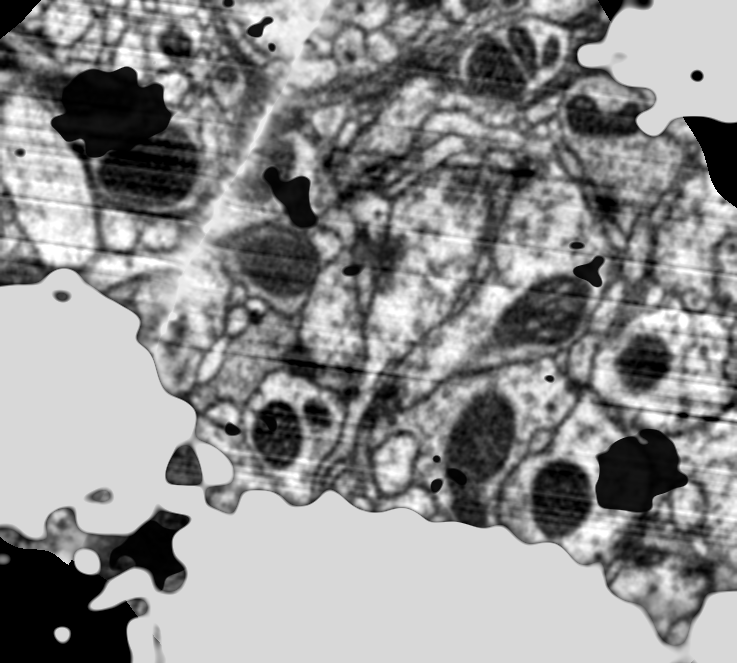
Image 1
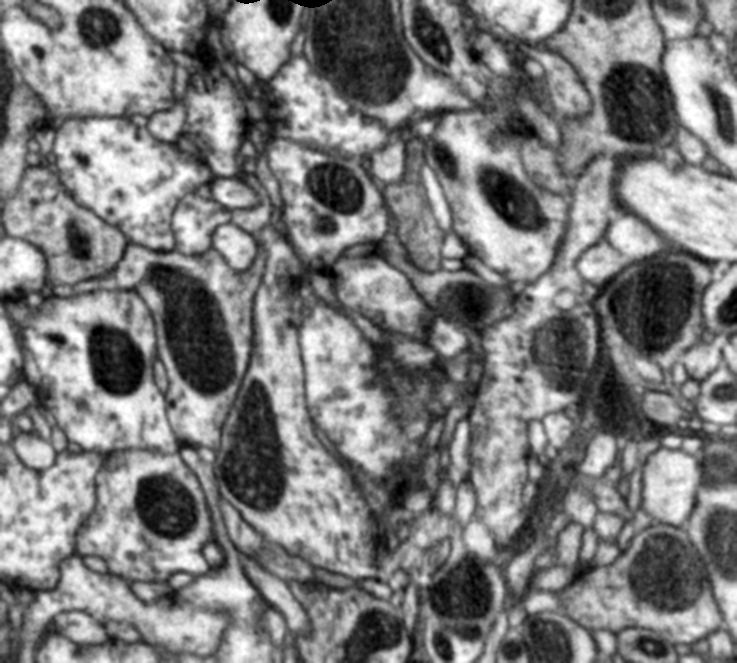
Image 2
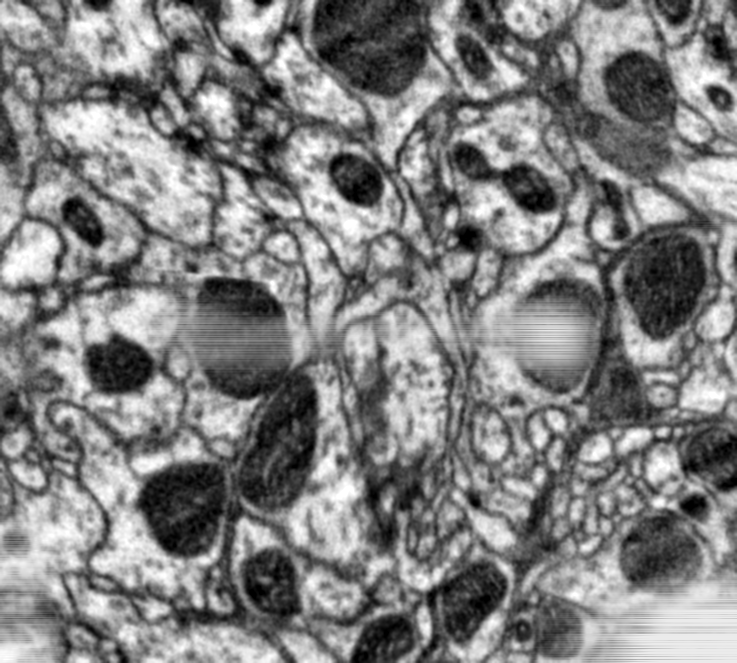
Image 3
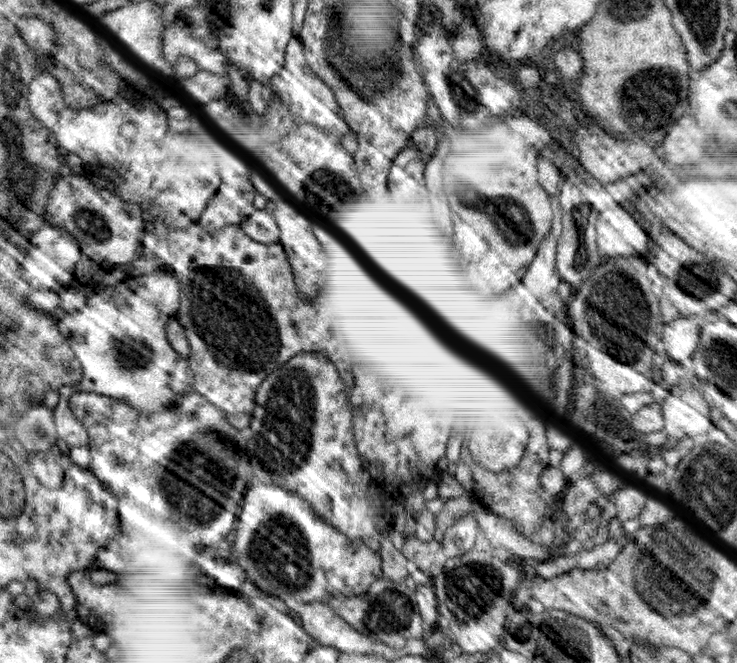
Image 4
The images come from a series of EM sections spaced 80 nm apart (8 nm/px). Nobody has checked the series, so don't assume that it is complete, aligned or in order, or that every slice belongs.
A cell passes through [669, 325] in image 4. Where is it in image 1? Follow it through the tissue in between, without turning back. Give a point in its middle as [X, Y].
[169, 87]

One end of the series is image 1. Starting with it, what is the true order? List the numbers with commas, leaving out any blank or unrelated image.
1, 2, 3, 4

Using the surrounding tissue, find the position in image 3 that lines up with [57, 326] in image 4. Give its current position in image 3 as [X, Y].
[42, 332]

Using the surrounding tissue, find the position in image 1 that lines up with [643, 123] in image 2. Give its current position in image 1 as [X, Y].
[21, 278]

